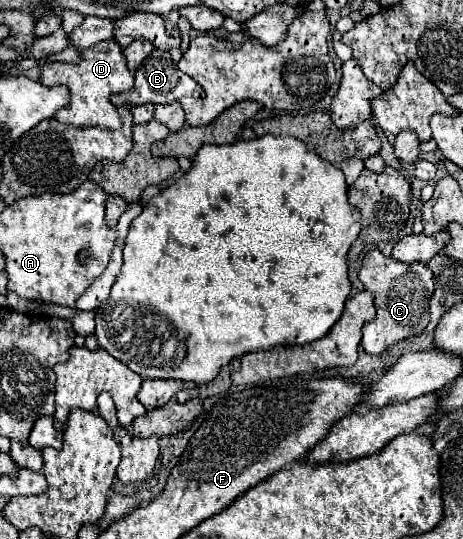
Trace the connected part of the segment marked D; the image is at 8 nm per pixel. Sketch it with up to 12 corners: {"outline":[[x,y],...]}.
{"outline":[[101,41],[79,63],[41,67],[43,85],[67,85],[65,125],[119,129],[109,95],[129,91],[123,49]]}

